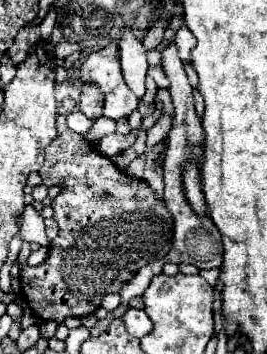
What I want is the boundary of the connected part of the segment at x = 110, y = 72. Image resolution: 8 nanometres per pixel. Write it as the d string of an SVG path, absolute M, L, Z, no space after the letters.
M117 42L107 44L99 52L93 52L83 60L79 70L79 82L83 86L93 84L103 92L105 96L103 116L107 118L115 120L121 116L129 116L139 104L139 98L123 80Z

